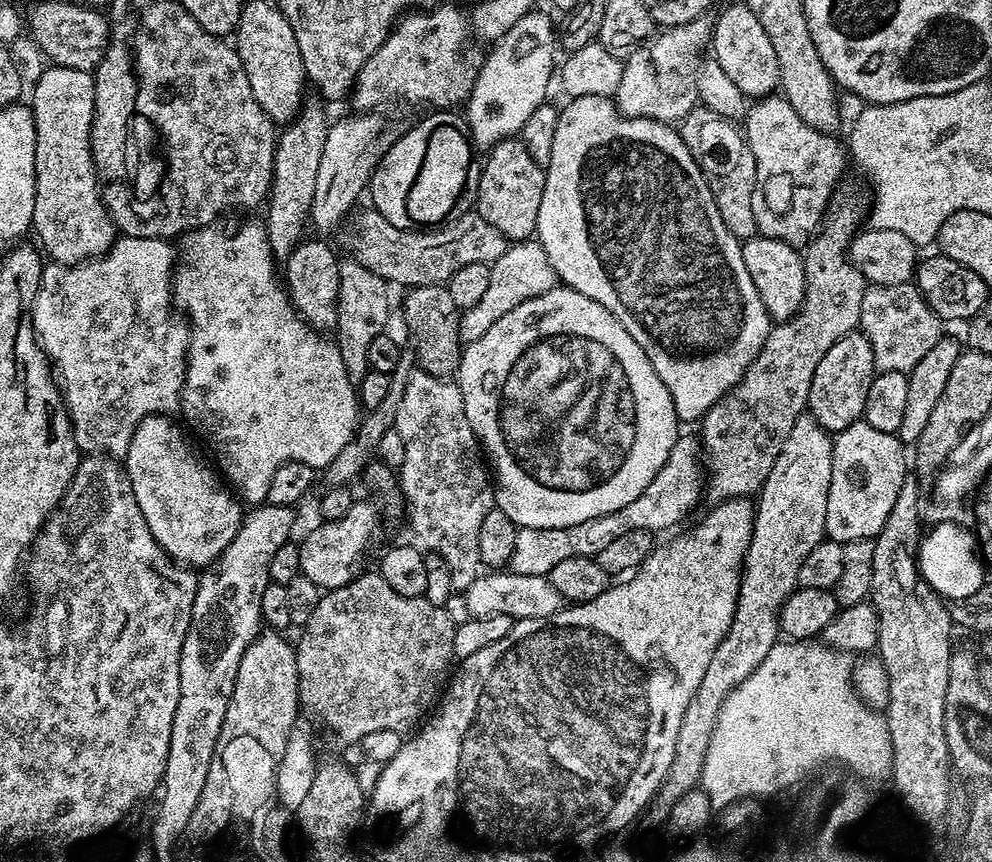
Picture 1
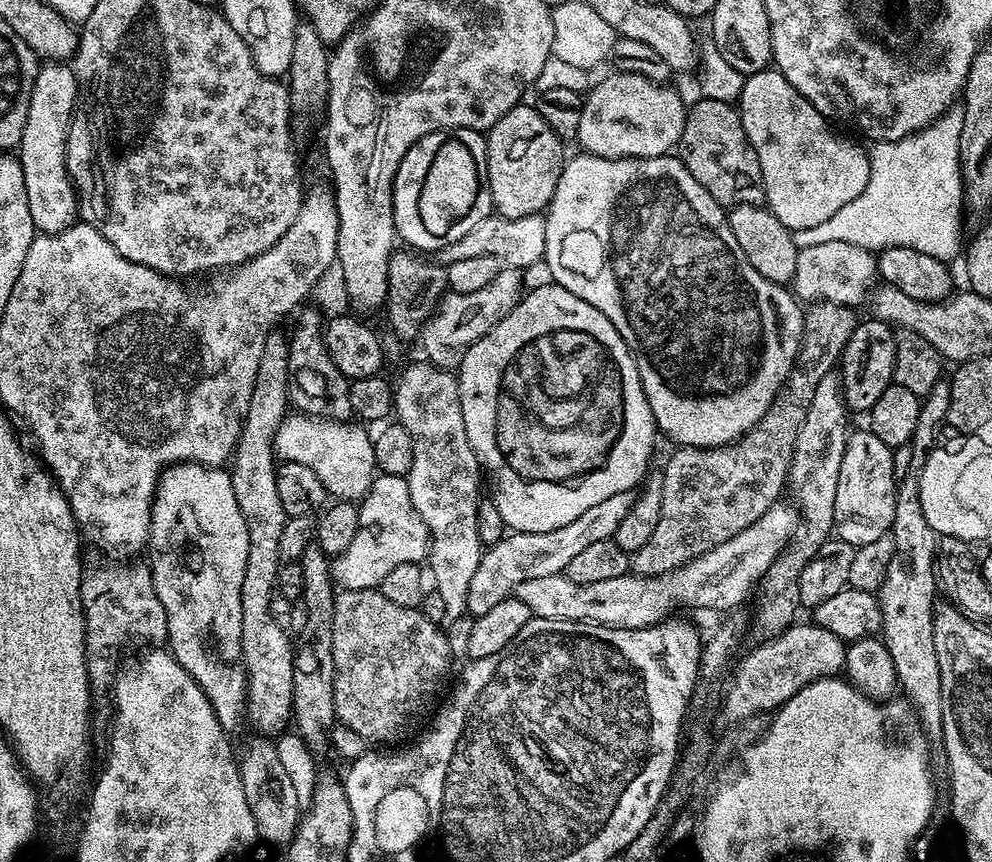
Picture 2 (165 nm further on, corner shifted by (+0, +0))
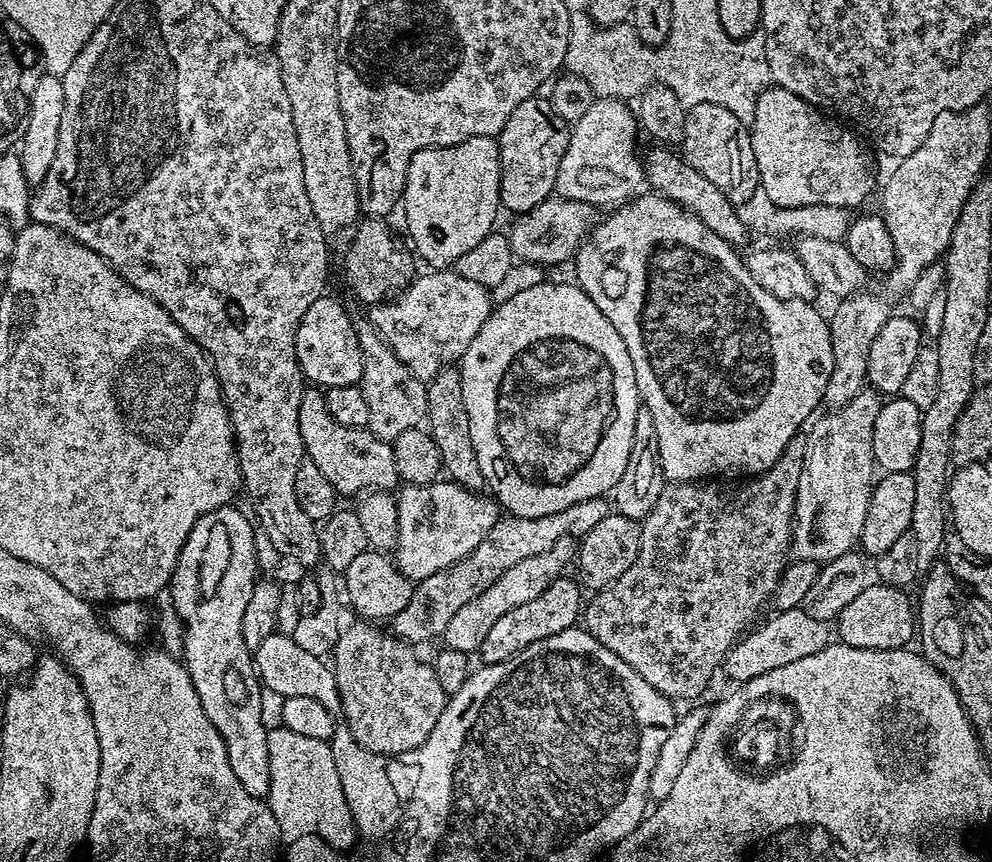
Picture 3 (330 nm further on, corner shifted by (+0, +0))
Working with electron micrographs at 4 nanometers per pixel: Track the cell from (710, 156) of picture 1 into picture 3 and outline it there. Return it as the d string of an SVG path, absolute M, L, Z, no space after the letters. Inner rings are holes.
M702 102L687 109L684 114L684 137L679 147L687 164L694 166L694 170L698 170L698 174L703 174L709 182L714 182L714 186L718 186L718 190L722 190L732 204L739 206L759 189L758 162L754 162L749 125L734 118L726 106Z

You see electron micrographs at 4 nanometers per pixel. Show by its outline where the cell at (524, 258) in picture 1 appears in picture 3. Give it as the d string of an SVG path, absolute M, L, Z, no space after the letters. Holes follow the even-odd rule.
M428 270L425 273L425 276L417 275L408 289L395 300L375 305L370 319L397 358L420 380L429 382L444 368L455 365L464 357L470 342L474 342L474 334L482 330L482 322L490 318L494 299L486 286L478 286L478 282L470 282L470 278L462 278L454 270Z

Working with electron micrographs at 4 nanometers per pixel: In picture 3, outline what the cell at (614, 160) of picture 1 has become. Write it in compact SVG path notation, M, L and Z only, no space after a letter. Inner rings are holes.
M637 195L609 211L612 213L589 231L584 243L576 249L575 283L592 299L594 306L606 314L610 326L614 326L614 330L622 334L622 342L626 342L630 362L634 362L634 378L638 382L643 407L650 410L650 415L654 417L654 427L658 429L658 454L665 481L704 482L709 478L760 476L768 472L774 462L778 462L782 450L786 450L788 443L795 436L801 435L802 429L813 419L812 411L821 407L826 382L830 380L830 370L834 370L834 350L830 342L828 320L825 313L823 316L818 309L811 308L813 305L807 300L783 301L764 290L751 276L745 257L739 256L736 253L739 251L733 245L718 238L718 234L714 234L714 230L710 230L710 226L706 226L706 222L699 220L693 212L687 212L683 206L667 200L665 196L644 195Z

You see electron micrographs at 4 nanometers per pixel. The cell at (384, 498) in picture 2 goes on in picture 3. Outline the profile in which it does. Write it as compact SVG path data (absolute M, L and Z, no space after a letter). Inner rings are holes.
M441 478L435 484L404 484L399 492L400 496L395 497L398 538L394 563L413 582L444 572L469 556L502 515L500 505L491 495L471 492L448 478Z

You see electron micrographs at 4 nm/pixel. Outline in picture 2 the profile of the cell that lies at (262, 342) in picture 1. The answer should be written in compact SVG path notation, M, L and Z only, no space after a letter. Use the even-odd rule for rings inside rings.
M289 414L282 423L276 427L276 435L272 438L272 446L281 461L302 462L302 466L310 466L318 478L322 478L322 486L329 497L336 500L359 502L367 496L378 469L374 458L373 437L368 436L367 427L356 422L343 420L326 420L323 416L310 416L307 414Z

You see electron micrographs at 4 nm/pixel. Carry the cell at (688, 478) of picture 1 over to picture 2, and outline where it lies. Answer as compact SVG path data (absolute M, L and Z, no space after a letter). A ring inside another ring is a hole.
M619 492L606 498L606 502L598 502L598 506L590 506L586 514L574 518L574 522L566 526L558 526L558 530L506 534L483 553L478 570L471 579L467 611L473 617L481 616L490 610L490 606L498 606L498 602L509 599L515 593L516 586L528 578L561 575L570 566L570 558L576 557L585 546L615 537L618 522L626 518L632 502L633 497L629 493Z

